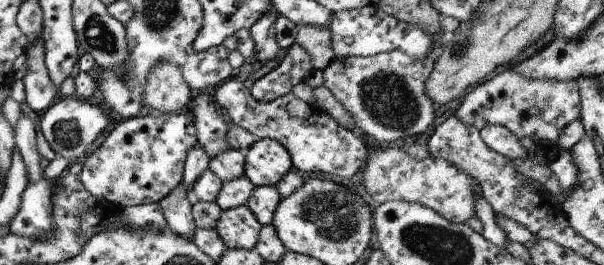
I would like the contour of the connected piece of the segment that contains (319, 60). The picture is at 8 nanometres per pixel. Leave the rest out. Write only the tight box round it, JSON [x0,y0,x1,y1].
[294,26,334,72]

